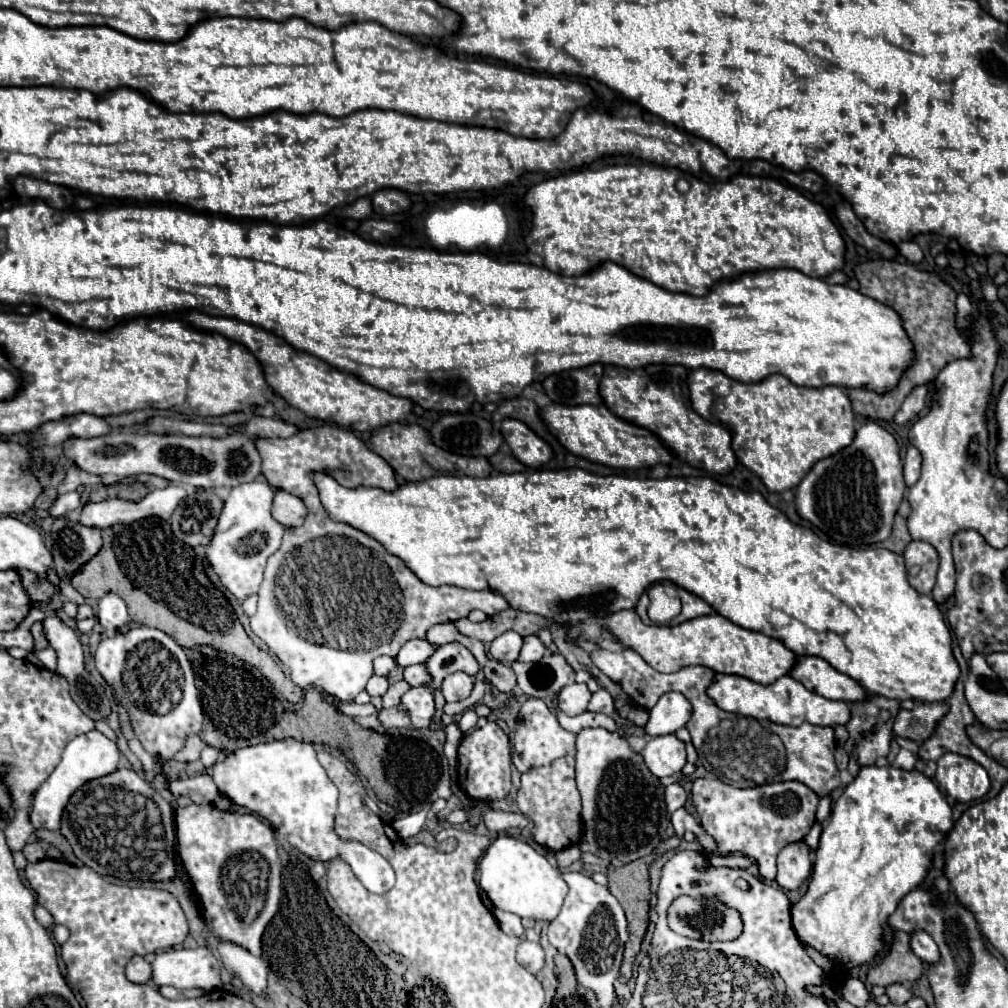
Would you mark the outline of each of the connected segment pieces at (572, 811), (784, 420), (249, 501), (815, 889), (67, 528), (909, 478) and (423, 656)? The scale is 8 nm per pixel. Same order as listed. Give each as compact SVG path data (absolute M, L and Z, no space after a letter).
M567 755L553 761L551 765L533 769L529 775L525 775L519 787L517 805L519 811L533 823L531 839L537 845L547 847L551 851L561 851L569 845L579 843L583 837L583 823L581 823L581 795L575 783L575 759Z
M693 369L687 377L693 409L707 421L731 431L737 459L761 477L769 491L797 487L819 459L847 447L855 437L855 413L841 387L799 387L783 375L769 375L757 383L739 383L719 371Z
M253 481L233 487L223 505L213 541L207 545L207 563L211 571L219 575L219 581L225 591L239 601L259 591L265 563L269 555L279 549L281 539L285 535L285 527L271 515L273 497L275 487L271 487L267 481Z
M891 765L861 767L853 783L849 783L835 801L831 819L823 827L819 847L815 849L807 891L791 907L791 923L799 941L813 947L829 961L839 961L841 971L871 963L875 955L883 951L883 927L889 915L897 909L899 901L925 879L933 863L933 851L951 827L951 807L935 781L919 771L905 771Z
M71 519L53 521L51 541L51 553L59 579L71 579L71 575L103 545L101 529L85 527L79 521Z
M910 446L907 449L903 463L903 476L908 487L914 485L921 475L921 453L919 449Z
M411 639L411 641L407 641L401 647L401 651L397 655L397 663L401 667L425 663L433 655L433 651L435 651L435 647L429 641L425 641L425 639Z

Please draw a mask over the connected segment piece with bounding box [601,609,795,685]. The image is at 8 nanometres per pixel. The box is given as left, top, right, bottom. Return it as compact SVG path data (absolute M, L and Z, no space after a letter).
M631 609L605 615L601 625L623 647L637 651L659 673L675 673L677 669L683 667L703 665L713 669L715 673L733 673L747 677L755 683L769 685L779 677L787 675L795 661L795 653L787 649L781 641L771 639L757 631L743 629L719 613L695 617L675 627L667 627L667 625L645 625L637 615L637 611Z

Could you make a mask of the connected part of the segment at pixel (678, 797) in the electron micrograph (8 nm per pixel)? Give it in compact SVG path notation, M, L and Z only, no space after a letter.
M671 783L665 787L665 803L667 803L669 813L681 809L685 801L687 801L687 791L679 783Z

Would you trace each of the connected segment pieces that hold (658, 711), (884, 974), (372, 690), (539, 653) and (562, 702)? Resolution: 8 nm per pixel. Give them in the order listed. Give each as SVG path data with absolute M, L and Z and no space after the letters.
M669 691L661 695L657 705L649 711L649 721L645 725L645 731L651 737L675 733L677 729L685 727L685 723L691 719L691 713L693 707L685 699L685 695L677 691Z
M895 933L895 941L891 945L889 955L875 965L869 975L867 981L871 985L883 985L889 987L893 983L907 983L907 981L919 981L923 977L923 961L911 951L911 935L909 933Z
M373 675L373 677L369 679L365 691L367 691L371 697L377 697L377 695L383 695L387 689L389 689L389 679L387 679L387 677Z
M529 635L529 637L525 637L519 659L521 661L539 661L545 655L545 651L547 651L547 647L543 645L543 641L537 635Z
M569 683L557 695L557 705L567 715L579 715L587 711L587 703L591 699L591 691L585 683Z

